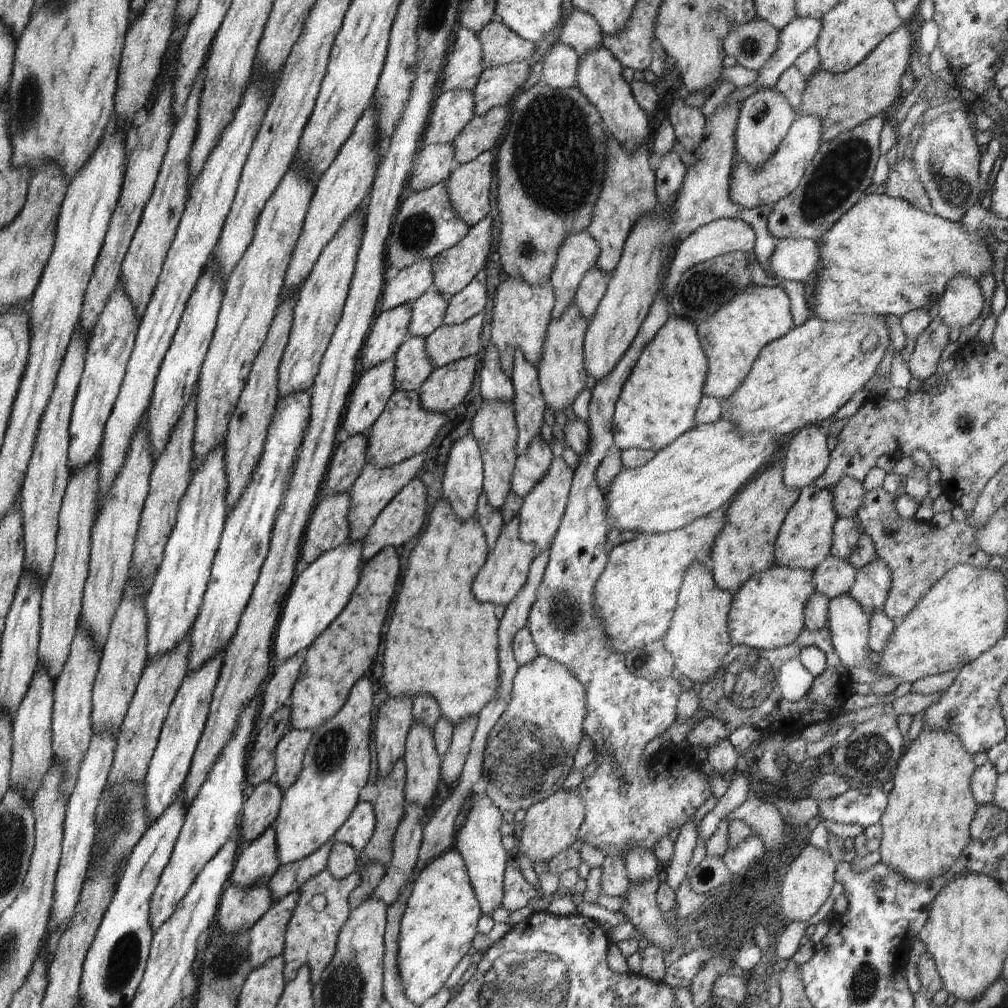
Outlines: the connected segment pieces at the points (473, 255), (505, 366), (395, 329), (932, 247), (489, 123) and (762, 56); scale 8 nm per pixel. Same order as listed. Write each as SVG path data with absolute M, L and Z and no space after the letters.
M486 216L478 224L472 225L466 236L458 244L435 256L431 262L433 284L431 291L450 298L453 294L464 290L476 273L483 270L487 263L488 253L491 251L491 234L493 220Z
M510 275L498 283L491 322L491 341L498 349L502 370L510 378L516 349L522 352L529 363L534 366L539 363L554 303L555 296L549 282L534 287L525 283L520 277Z
M403 304L389 311L379 311L361 348L364 368L371 369L393 358L398 347L408 337L411 304Z
M886 193L864 195L816 241L819 263L815 275L807 280L815 288L812 294L807 290L804 293L811 314L825 321L841 321L852 315L884 317L894 314L900 318L904 313L919 308L929 312L934 302L942 298L947 282L954 275L968 275L978 280L984 273L993 272L995 267L991 249L982 240L979 230L969 234L961 226Z
M496 107L482 116L472 117L452 142L458 166L494 148L496 140L504 132L504 126L507 126L507 112L506 107Z
M752 19L750 22L731 26L726 37L723 38L723 51L728 56L736 58L737 64L756 72L771 58L779 45L779 30L762 19Z

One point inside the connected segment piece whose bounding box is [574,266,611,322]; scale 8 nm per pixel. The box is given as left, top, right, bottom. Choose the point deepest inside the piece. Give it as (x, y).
(592, 287)

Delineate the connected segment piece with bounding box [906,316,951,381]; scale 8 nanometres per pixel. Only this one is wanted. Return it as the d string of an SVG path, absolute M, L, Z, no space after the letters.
M938 316L918 336L910 360L907 360L906 363L914 378L926 381L937 372L937 364L942 356L942 351L950 342L948 337L950 331Z

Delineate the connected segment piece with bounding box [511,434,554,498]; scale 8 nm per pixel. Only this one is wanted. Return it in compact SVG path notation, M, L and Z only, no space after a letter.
M538 434L525 454L517 455L511 474L511 490L524 498L545 475L554 458L549 443Z

